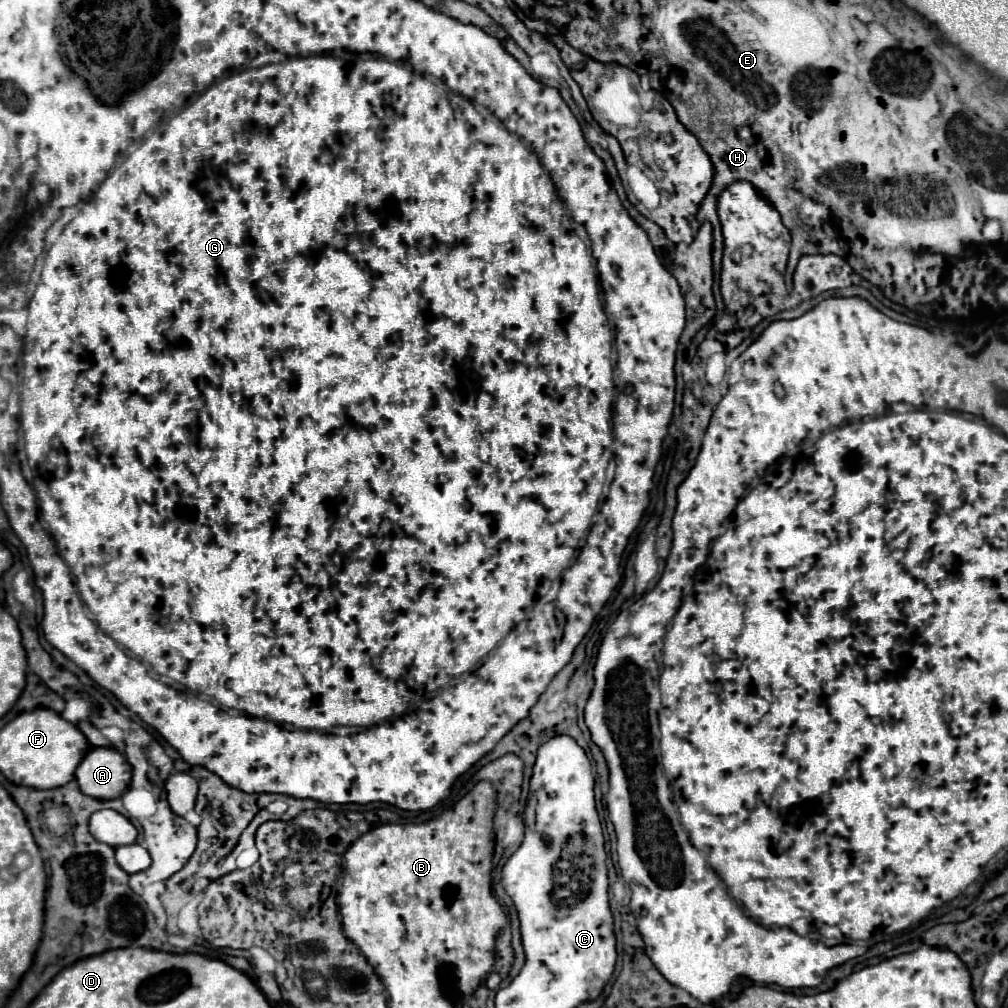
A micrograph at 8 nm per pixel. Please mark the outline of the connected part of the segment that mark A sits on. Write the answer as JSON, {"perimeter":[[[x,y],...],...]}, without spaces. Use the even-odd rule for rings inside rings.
{"perimeter":[[[92,748],[76,768],[76,782],[86,796],[114,800],[128,790],[130,764],[114,748]]]}

